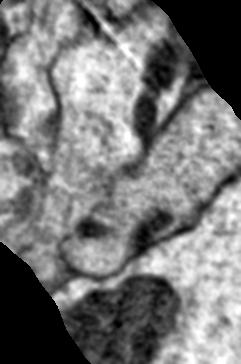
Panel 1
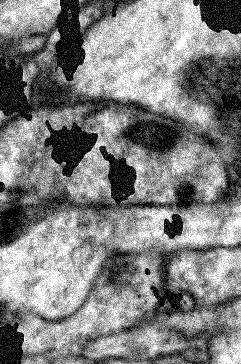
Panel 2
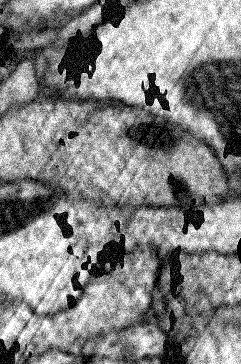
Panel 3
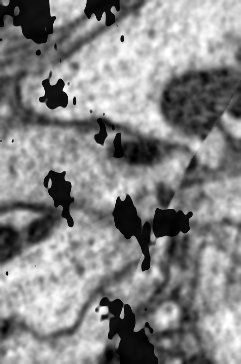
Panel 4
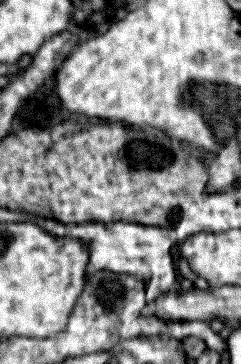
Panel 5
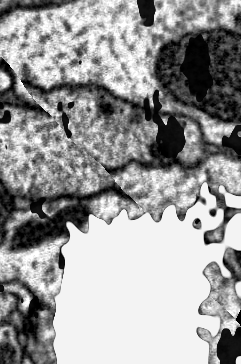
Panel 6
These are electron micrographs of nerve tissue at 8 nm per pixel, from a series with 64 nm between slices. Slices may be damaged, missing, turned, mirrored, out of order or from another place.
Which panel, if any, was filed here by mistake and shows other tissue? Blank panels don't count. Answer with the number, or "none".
none

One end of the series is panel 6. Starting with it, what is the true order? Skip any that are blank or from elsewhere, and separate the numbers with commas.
6, 1, 4, 3, 2, 5

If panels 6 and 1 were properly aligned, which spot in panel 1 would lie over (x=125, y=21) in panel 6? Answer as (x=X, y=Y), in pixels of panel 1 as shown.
(x=222, y=289)

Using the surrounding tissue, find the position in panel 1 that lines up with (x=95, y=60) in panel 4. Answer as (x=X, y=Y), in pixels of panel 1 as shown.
(x=240, y=260)

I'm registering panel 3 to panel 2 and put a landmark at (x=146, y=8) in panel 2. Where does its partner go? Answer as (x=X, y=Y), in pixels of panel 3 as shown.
(x=158, y=10)

